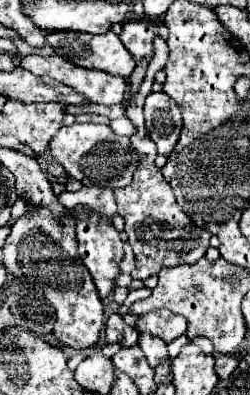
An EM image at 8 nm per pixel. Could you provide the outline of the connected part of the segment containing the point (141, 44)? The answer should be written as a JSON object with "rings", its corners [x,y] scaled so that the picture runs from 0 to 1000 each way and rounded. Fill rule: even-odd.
{"rings":[[[512,48],[480,84],[480,104],[520,129],[544,159],[560,159],[568,149],[584,149],[592,159],[608,154],[608,99],[616,78],[584,48]]]}

